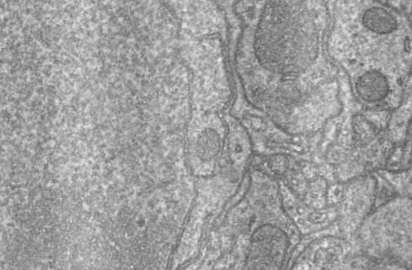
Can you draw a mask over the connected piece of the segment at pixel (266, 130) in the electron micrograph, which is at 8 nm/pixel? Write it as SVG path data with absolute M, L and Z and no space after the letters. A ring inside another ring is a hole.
M233 68L232 75L236 99L231 113L247 130L254 154L266 157L285 154L297 160L311 161L309 135L289 134L278 126L264 111L247 100L241 78Z

